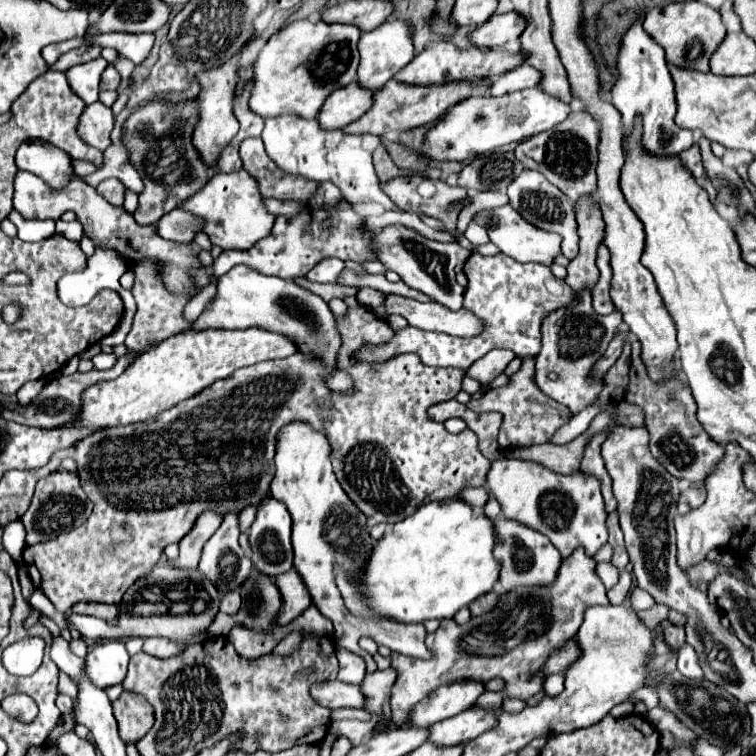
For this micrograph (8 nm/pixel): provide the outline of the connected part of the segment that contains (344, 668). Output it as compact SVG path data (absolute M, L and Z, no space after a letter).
M337 647L337 659L339 659L339 681L343 683L361 683L365 677L365 661L361 655L351 653L343 647Z

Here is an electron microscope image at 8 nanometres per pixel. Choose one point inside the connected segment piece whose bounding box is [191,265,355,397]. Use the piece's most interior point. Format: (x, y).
(245, 298)

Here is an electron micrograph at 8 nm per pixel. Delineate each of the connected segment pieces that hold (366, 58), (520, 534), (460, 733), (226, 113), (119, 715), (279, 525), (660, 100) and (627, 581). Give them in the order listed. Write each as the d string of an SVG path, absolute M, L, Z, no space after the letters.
M391 19L391 21L383 23L381 27L369 31L369 33L363 33L359 39L359 55L361 55L361 61L359 61L359 69L357 69L357 83L369 91L381 89L389 79L393 79L393 75L397 71L401 71L415 57L409 25L401 23L397 19Z
M495 519L493 531L497 533L493 555L501 567L499 583L503 589L513 589L513 585L549 585L555 581L561 553L557 553L557 547L543 533L511 519Z
M467 709L465 713L457 713L445 721L437 721L429 727L429 743L437 747L453 747L471 741L485 729L491 729L495 723L497 711L483 709Z
M241 53L233 55L229 61L225 61L223 65L217 65L213 69L207 71L199 71L195 75L201 91L195 97L197 103L197 123L193 129L193 147L197 149L197 153L201 155L201 161L205 161L205 165L213 165L213 161L217 161L217 157L221 155L223 147L235 137L235 133L239 131L237 119L233 115L233 99L235 99L235 85L237 85L237 69L239 69L239 57Z
M123 691L121 697L113 701L113 713L125 743L135 743L153 727L153 707L139 693Z
M269 497L259 507L257 517L251 525L249 543L253 549L253 565L257 571L267 573L269 577L277 577L279 573L285 573L293 567L293 549L291 549L291 515L283 501Z
M639 13L635 23L627 29L627 33L621 37L619 43L619 53L617 53L617 81L611 89L613 95L613 105L615 109L621 113L623 117L623 129L631 129L633 125L633 117L637 113L643 115L643 145L649 153L657 153L657 155L679 155L683 149L689 149L689 145L693 145L693 131L691 129L683 129L679 127L673 117L675 117L675 91L673 91L673 79L669 75L667 69L667 61L665 61L665 53L661 49L661 45L657 45L653 41L653 37L645 31L643 27L643 19L645 15Z
M621 575L619 583L613 589L609 589L609 601L621 605L627 599L629 591L631 591L631 575Z

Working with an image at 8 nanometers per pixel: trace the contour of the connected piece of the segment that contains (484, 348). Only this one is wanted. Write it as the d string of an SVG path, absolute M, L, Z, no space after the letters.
M471 253L471 257L465 263L465 275L469 279L469 285L465 289L463 307L483 321L483 331L477 337L465 339L465 337L453 337L445 333L405 327L397 331L397 335L385 345L363 347L361 351L357 351L357 359L377 363L377 361L387 361L389 357L395 357L399 353L411 351L417 353L425 365L467 369L477 357L483 357L495 347L511 349L519 359L537 357L537 353L541 351L543 319L549 313L567 307L577 299L573 289L565 281L555 279L549 267L539 263L519 263L503 253L489 257L481 253Z

